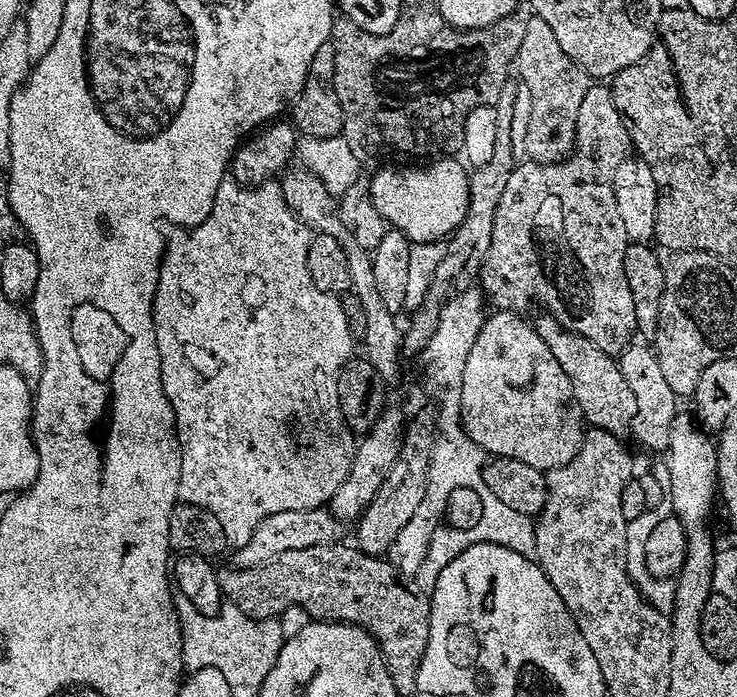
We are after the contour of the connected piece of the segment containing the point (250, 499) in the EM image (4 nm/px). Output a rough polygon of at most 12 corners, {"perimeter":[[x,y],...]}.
{"perimeter":[[276,182],[166,240],[178,497],[233,549],[352,471],[354,341]]}

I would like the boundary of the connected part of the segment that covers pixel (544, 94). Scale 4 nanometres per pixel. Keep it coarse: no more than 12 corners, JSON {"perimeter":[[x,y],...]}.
{"perimeter":[[534,14],[514,61],[530,90],[526,157],[576,147],[587,72]]}

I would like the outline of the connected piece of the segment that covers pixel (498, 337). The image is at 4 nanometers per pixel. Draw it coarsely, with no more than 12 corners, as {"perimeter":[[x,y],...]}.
{"perimeter":[[493,311],[460,421],[489,457],[576,457],[580,407],[550,346]]}

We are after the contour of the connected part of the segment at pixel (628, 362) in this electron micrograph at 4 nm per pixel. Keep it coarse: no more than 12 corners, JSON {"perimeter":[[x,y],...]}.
{"perimeter":[[651,347],[619,353],[634,394],[630,435],[663,453],[678,398]]}

